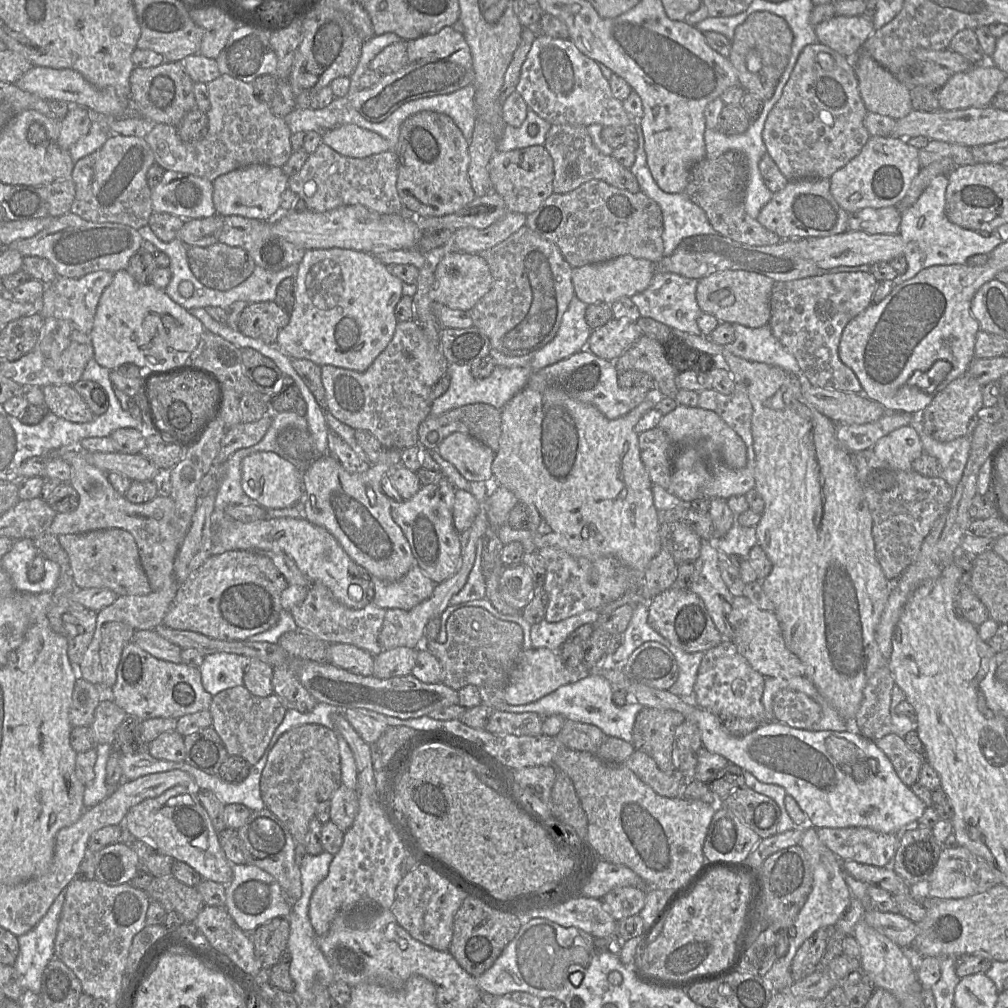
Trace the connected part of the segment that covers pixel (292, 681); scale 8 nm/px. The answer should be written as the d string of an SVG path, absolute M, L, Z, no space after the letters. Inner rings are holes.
M287 665L273 667L272 687L273 692L280 698L286 709L308 713L317 704L317 700L300 683Z

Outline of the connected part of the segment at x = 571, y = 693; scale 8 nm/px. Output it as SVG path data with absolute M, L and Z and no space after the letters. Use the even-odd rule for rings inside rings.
M591 674L576 682L569 683L559 687L554 692L542 697L541 699L525 705L504 705L504 711L512 713L535 712L541 717L552 715L561 715L566 720L572 720L585 724L592 724L600 728L607 736L616 737L626 742L632 743L632 730L637 714L643 709L643 706L637 701L629 701L624 706L617 706L613 702L613 691L611 684L604 677Z

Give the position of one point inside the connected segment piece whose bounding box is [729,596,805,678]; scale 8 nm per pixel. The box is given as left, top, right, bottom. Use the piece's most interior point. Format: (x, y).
(757, 636)

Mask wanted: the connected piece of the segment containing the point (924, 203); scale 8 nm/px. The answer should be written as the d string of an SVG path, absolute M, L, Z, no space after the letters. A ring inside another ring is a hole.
M948 175L934 177L918 200L901 212L899 234L906 244L904 256L908 266L905 273L894 279L896 285L931 266L965 264L973 255L989 255L1003 242L997 231L986 237L979 231L969 230L949 221L944 211L948 182Z

